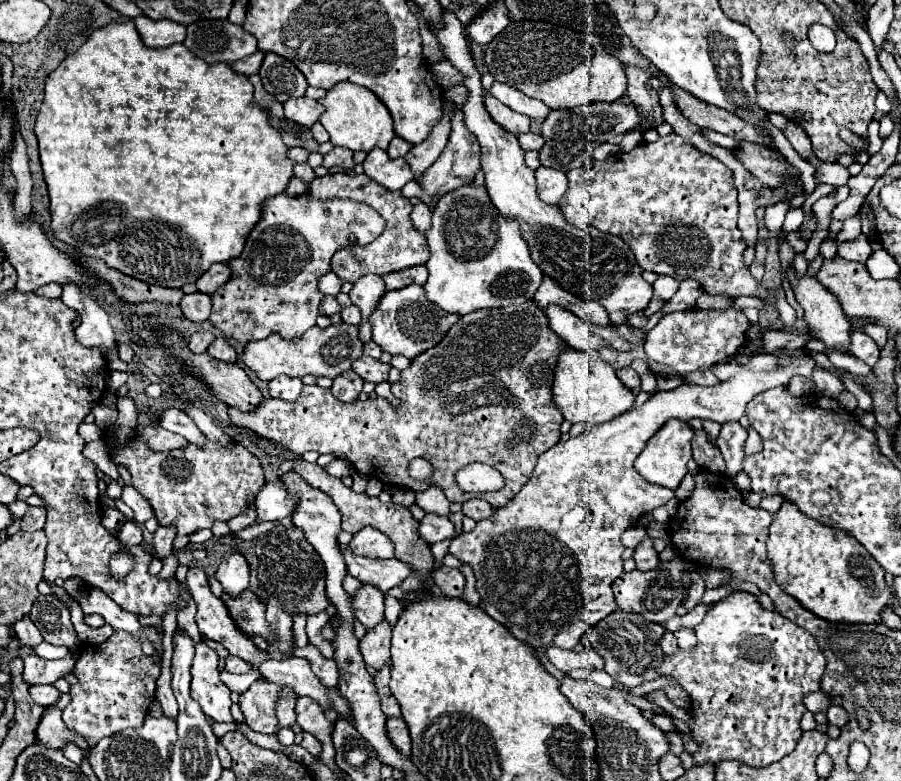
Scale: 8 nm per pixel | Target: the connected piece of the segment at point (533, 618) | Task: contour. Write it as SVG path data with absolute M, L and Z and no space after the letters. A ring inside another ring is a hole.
M805 354L803 358L779 356L779 366L771 372L751 372L743 368L717 386L683 384L669 392L657 392L641 408L631 408L631 412L617 416L617 420L589 428L581 436L559 442L557 446L543 452L529 482L503 508L495 510L491 518L477 522L473 532L459 534L449 546L449 554L473 568L483 610L493 620L501 622L517 640L535 648L573 648L579 644L589 626L597 624L619 608L611 584L623 574L621 554L625 546L619 540L621 534L629 526L637 524L643 510L655 510L675 496L669 488L653 486L643 480L633 468L633 458L637 458L637 452L645 448L647 440L671 418L683 422L691 418L713 420L717 424L737 422L745 414L745 406L755 394L769 388L787 386L797 374L811 376L815 366L817 362L811 354Z

